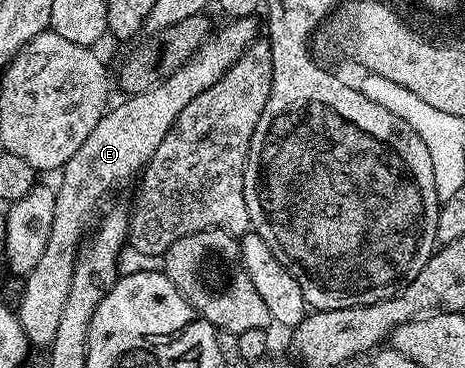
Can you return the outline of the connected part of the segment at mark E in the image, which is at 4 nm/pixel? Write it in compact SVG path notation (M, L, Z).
M254 17L224 21L224 26L210 34L198 52L184 66L177 68L173 76L162 78L149 92L124 97L124 102L116 106L114 103L97 128L85 136L85 144L81 144L62 166L63 179L54 187L53 229L49 232L45 252L41 252L41 260L37 260L37 265L25 275L24 282L27 283L17 305L19 323L32 347L50 347L53 336L57 336L57 324L69 297L79 244L104 209L103 201L110 196L111 190L142 171L153 152L157 152L157 144L165 140L169 128L177 116L181 116L185 104L201 96L205 88L213 88L213 84L217 84L217 80L221 80L228 68L256 41L255 21Z

